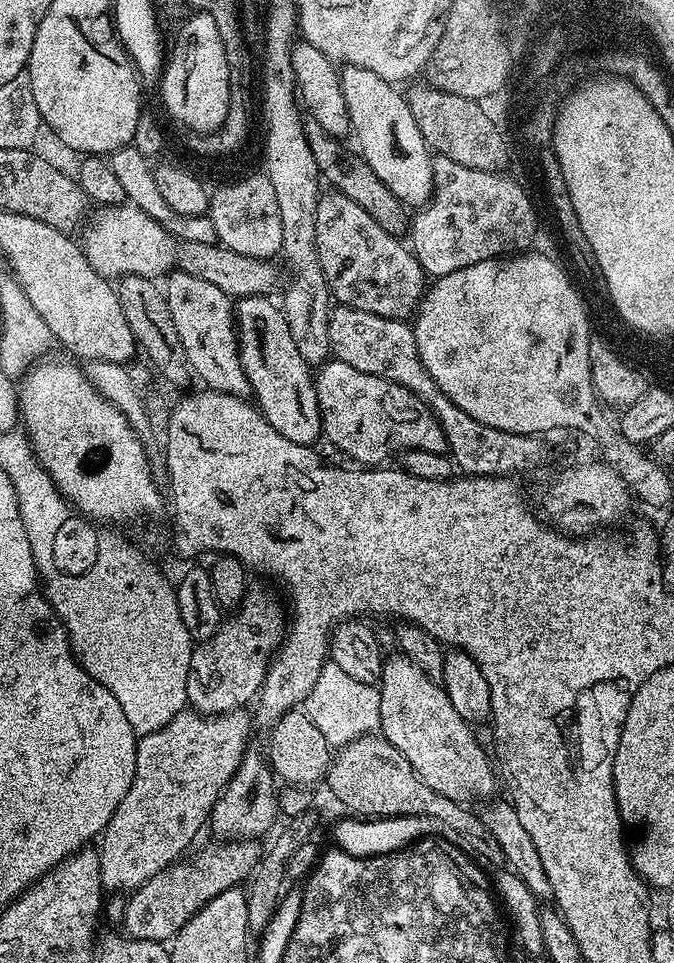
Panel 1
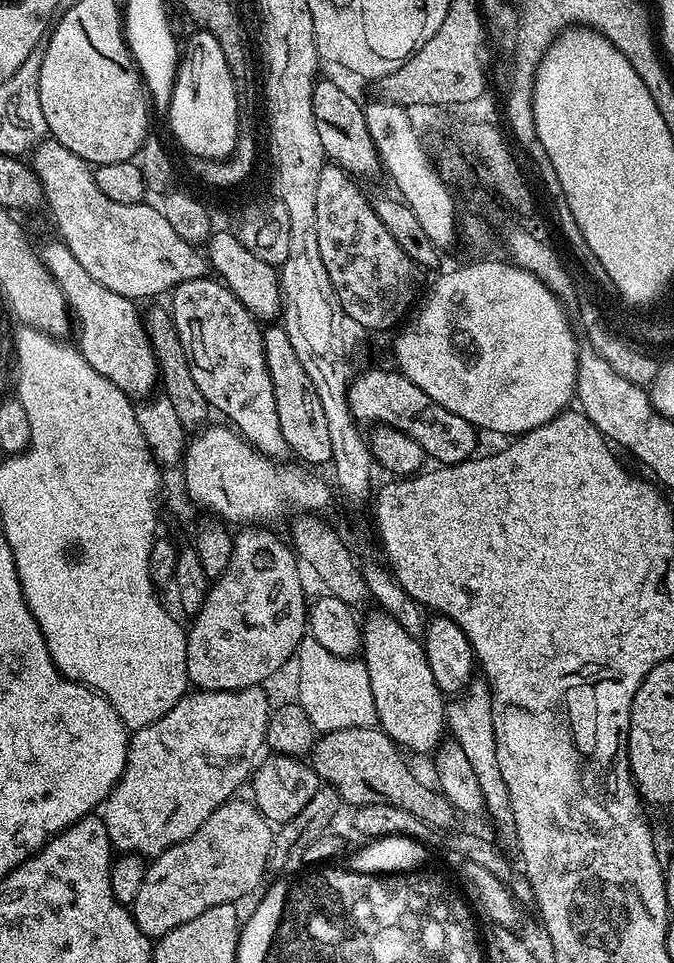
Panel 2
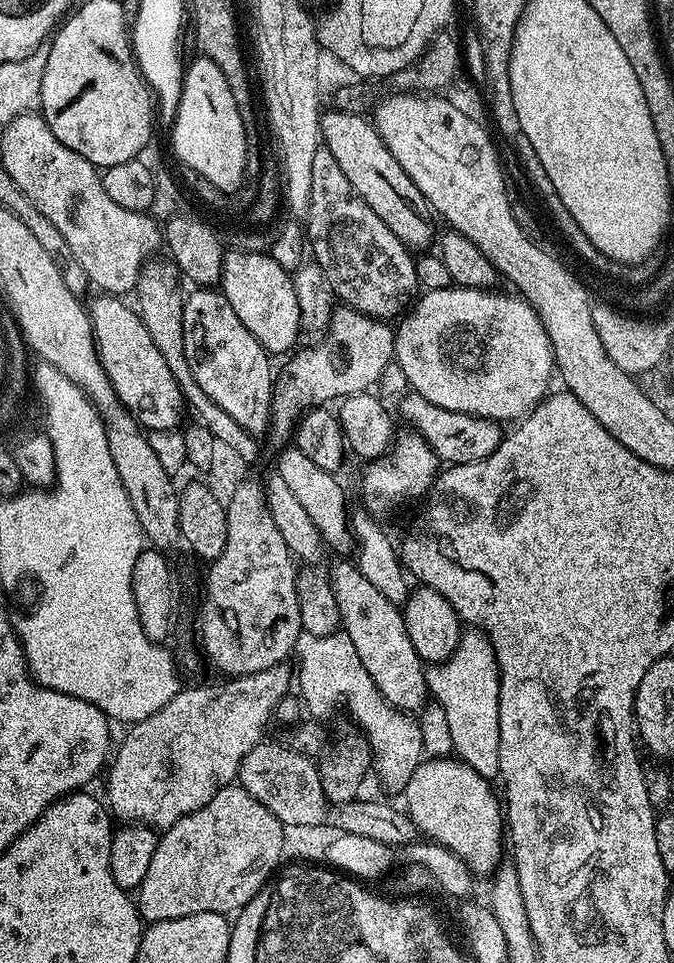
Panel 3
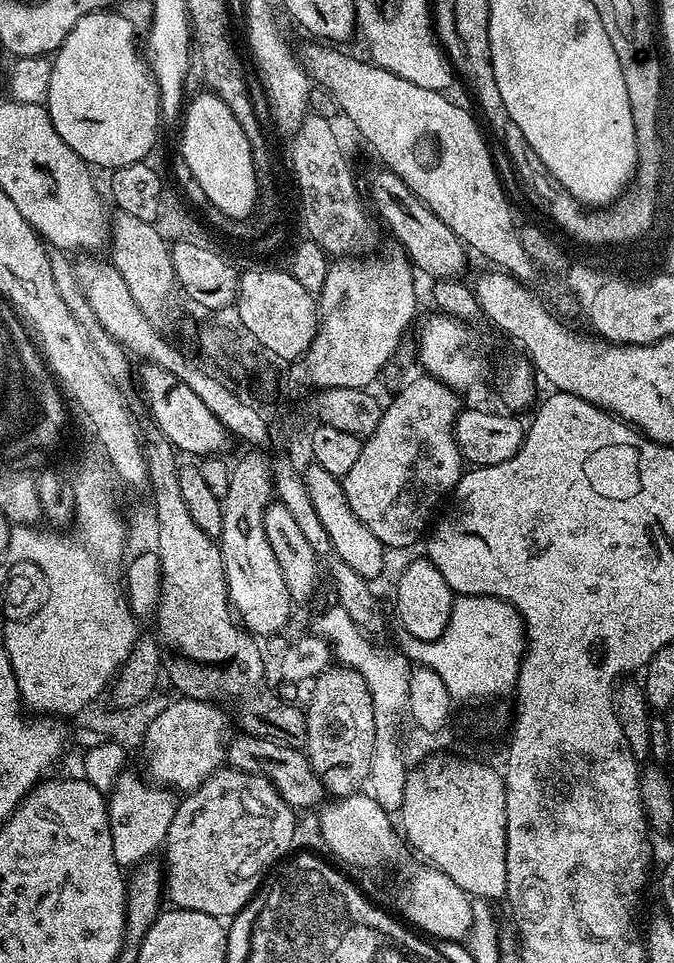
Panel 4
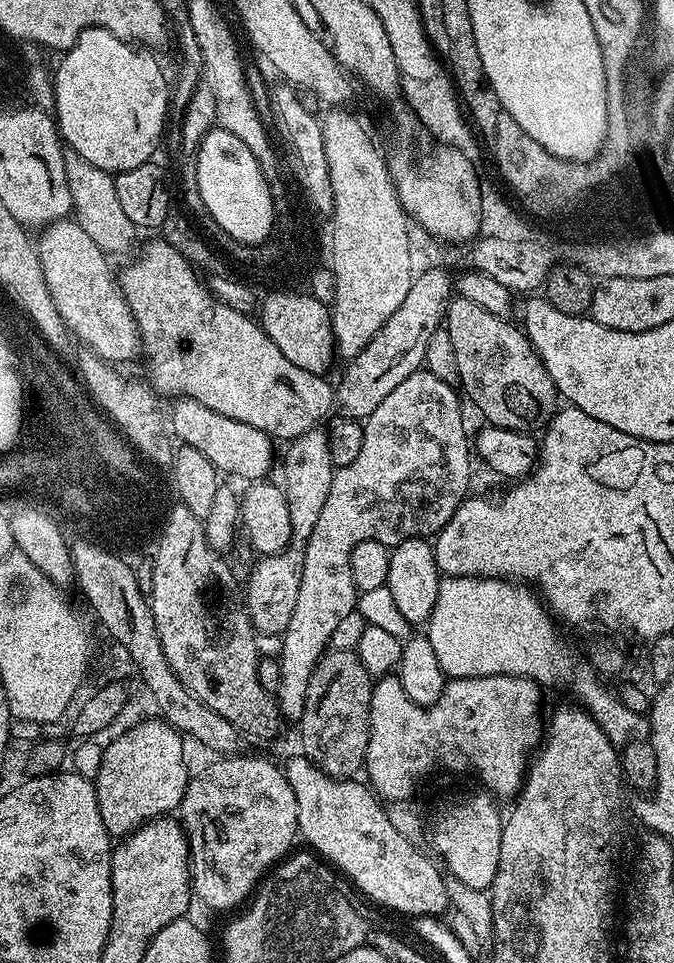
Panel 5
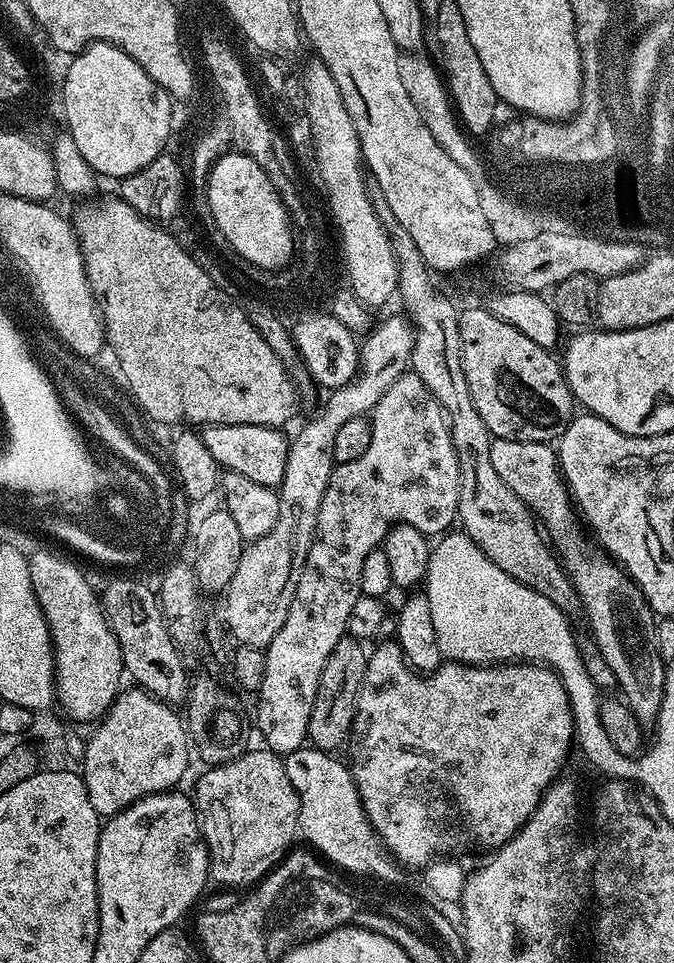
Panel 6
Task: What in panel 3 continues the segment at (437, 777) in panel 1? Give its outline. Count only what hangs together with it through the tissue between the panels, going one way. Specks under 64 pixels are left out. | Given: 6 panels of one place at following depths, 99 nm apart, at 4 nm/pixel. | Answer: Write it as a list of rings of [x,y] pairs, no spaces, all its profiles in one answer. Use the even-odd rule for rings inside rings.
[[[336,558],[330,571],[334,598],[338,602],[338,614],[342,630],[354,642],[366,674],[378,686],[388,704],[403,712],[419,711],[427,701],[429,691],[424,677],[425,663],[414,650],[410,634],[406,634],[403,611],[390,598],[384,597],[348,558]]]

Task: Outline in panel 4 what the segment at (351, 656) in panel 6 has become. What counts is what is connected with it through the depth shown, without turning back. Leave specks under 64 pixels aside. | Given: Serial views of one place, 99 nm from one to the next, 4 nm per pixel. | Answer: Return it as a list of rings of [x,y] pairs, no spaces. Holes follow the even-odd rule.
[[[341,664],[330,666],[319,674],[313,681],[312,687],[314,687],[312,697],[309,698],[308,704],[306,703],[308,718],[306,755],[313,768],[313,774],[319,778],[329,797],[357,795],[365,787],[367,778],[372,772],[372,759],[376,753],[376,715],[369,687],[357,671]]]

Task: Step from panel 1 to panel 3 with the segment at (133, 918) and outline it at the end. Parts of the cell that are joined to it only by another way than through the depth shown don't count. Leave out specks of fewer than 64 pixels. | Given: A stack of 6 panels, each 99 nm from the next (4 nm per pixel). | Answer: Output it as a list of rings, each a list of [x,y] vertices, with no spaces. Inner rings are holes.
[[[239,783],[220,788],[201,809],[186,814],[180,821],[163,829],[157,839],[150,870],[138,889],[138,907],[145,921],[186,918],[190,914],[222,912],[236,914],[269,883],[268,875],[282,860],[284,825]]]

